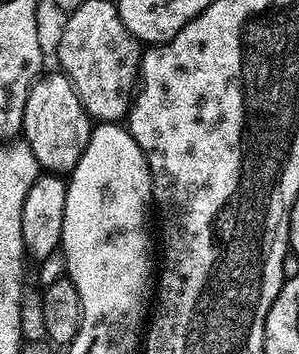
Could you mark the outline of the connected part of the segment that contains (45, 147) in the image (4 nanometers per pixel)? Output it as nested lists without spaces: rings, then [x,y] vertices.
[[[46,73],[33,83],[31,92],[27,96],[27,108],[21,128],[24,141],[27,143],[29,151],[35,156],[38,167],[42,171],[65,176],[79,164],[89,143],[94,123],[83,108],[75,88],[68,78],[64,73],[56,73]]]

